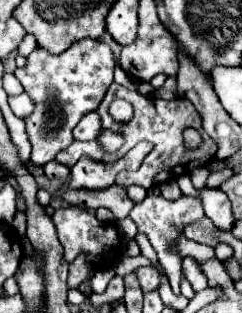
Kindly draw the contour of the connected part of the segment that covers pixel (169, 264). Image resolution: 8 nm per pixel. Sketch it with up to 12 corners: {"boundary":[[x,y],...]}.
{"boundary":[[147,196],[129,216],[149,236],[171,288],[179,292],[181,256],[169,242],[201,220],[197,196],[175,202]]}

